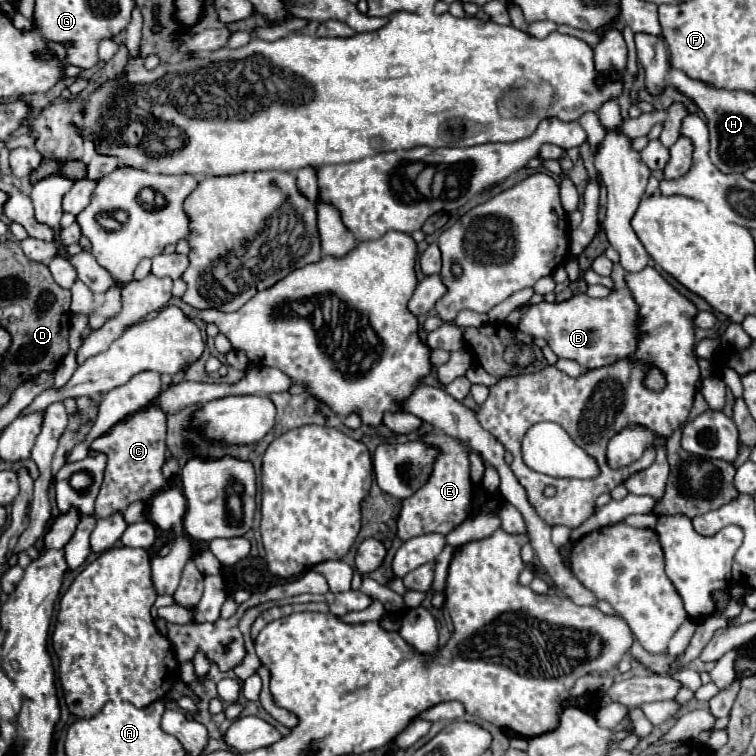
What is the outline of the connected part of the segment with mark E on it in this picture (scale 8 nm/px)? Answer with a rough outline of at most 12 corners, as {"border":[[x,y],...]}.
{"border":[[432,430],[432,474],[402,500],[396,536],[446,536],[470,512],[472,448]]}

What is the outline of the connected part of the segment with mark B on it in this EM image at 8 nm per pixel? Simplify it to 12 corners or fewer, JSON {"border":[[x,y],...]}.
{"border":[[622,284],[526,308],[518,330],[558,358],[602,368],[634,352]]}

